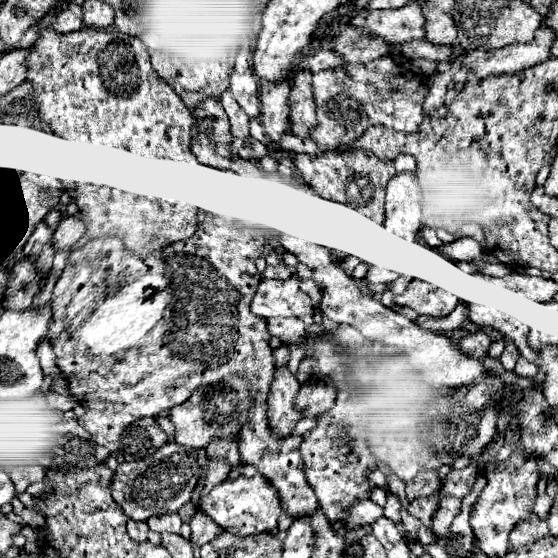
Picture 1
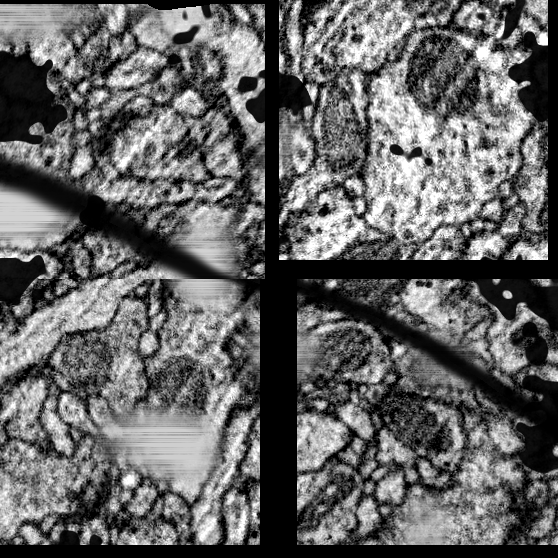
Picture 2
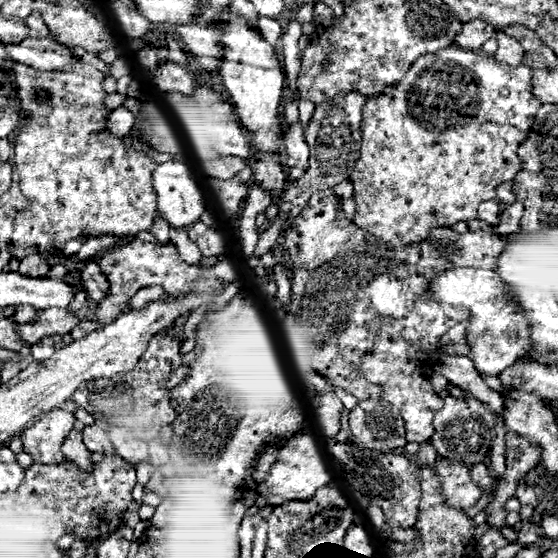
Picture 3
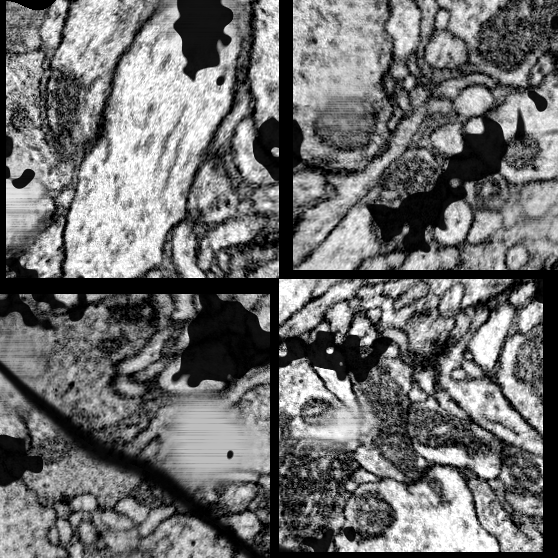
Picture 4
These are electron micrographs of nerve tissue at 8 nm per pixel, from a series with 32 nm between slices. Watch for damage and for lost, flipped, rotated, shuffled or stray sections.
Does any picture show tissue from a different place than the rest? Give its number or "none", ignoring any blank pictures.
4

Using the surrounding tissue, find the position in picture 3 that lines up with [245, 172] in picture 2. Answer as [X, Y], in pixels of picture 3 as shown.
[251, 152]

